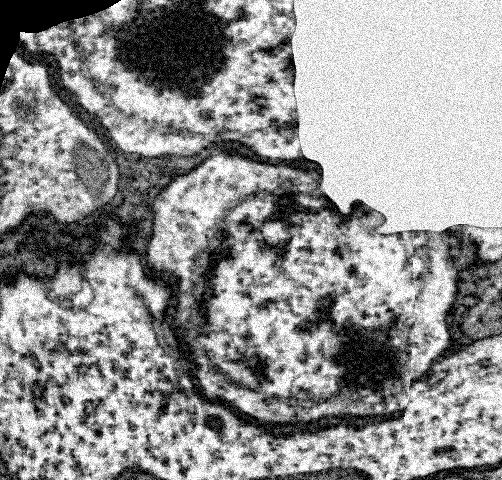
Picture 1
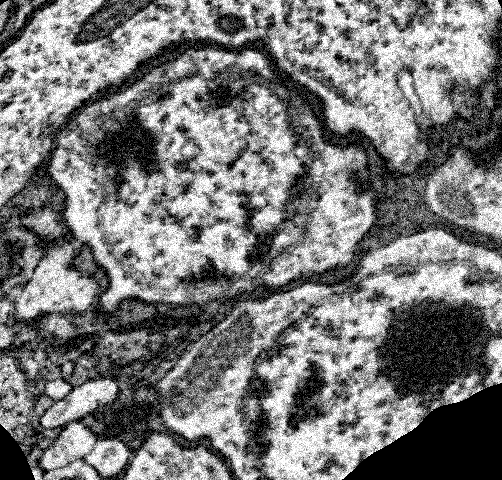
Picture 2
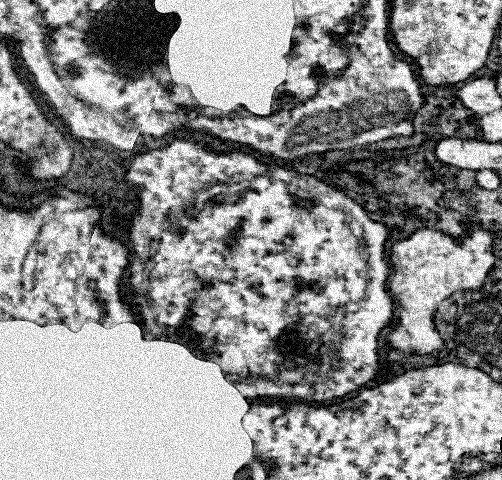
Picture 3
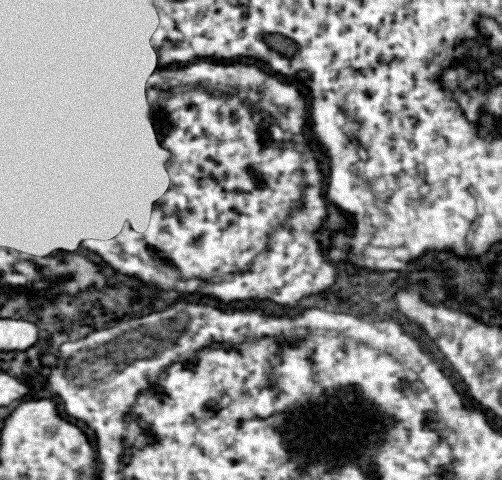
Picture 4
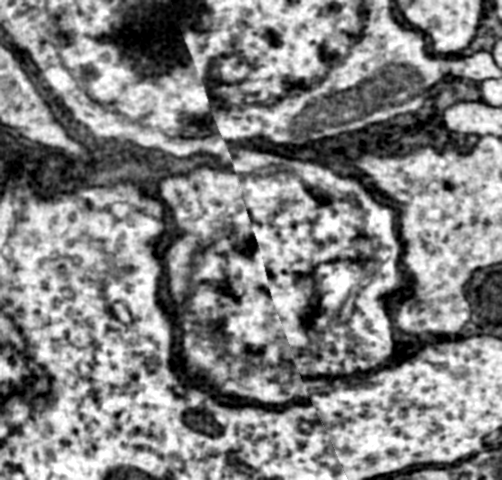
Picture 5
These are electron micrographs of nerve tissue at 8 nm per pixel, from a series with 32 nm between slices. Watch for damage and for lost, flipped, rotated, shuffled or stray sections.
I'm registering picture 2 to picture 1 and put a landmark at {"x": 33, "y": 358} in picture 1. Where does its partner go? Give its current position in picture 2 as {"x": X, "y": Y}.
{"x": 424, "y": 4}

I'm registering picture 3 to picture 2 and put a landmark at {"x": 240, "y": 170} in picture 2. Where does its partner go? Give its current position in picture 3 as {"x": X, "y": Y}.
{"x": 220, "y": 269}

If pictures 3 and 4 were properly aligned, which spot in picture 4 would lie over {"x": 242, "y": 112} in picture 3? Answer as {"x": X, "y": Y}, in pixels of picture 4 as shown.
{"x": 233, "y": 346}

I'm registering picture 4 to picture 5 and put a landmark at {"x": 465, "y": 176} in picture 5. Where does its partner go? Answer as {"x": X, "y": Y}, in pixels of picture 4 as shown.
{"x": 14, "y": 279}

